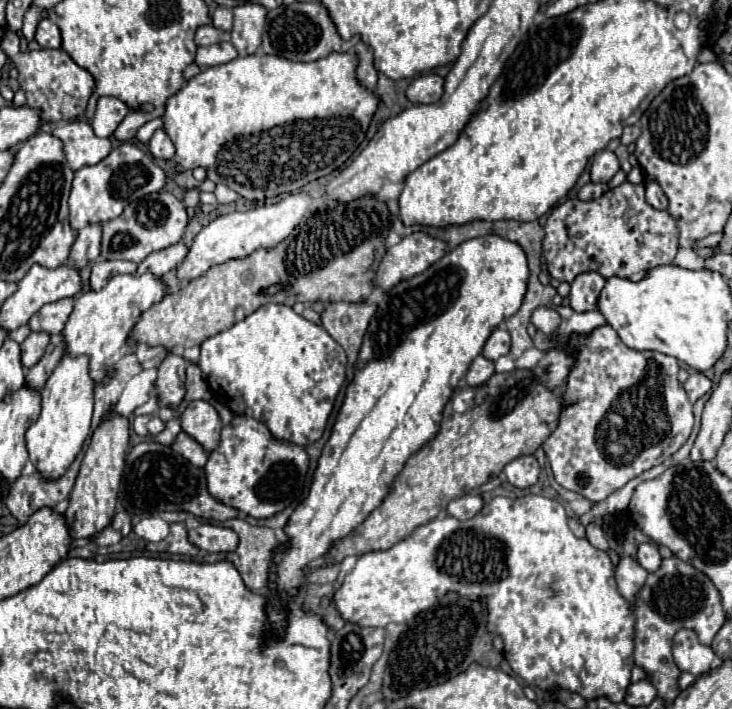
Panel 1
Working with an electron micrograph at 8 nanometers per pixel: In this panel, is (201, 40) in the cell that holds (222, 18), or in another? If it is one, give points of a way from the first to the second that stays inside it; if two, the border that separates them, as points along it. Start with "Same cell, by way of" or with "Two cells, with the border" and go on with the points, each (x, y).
Two cells, with the border (211, 23), (211, 25), (214, 25), (216, 28), (221, 28), (225, 31), (231, 31)

